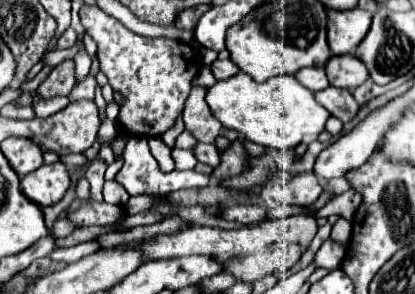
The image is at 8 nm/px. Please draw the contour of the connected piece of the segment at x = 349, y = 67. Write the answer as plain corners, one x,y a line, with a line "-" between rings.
342,54
342,56
332,56
326,62
326,72
328,80
336,88
344,88
348,92
354,92
360,84
368,80
368,70
366,64
362,64
356,56
352,54

